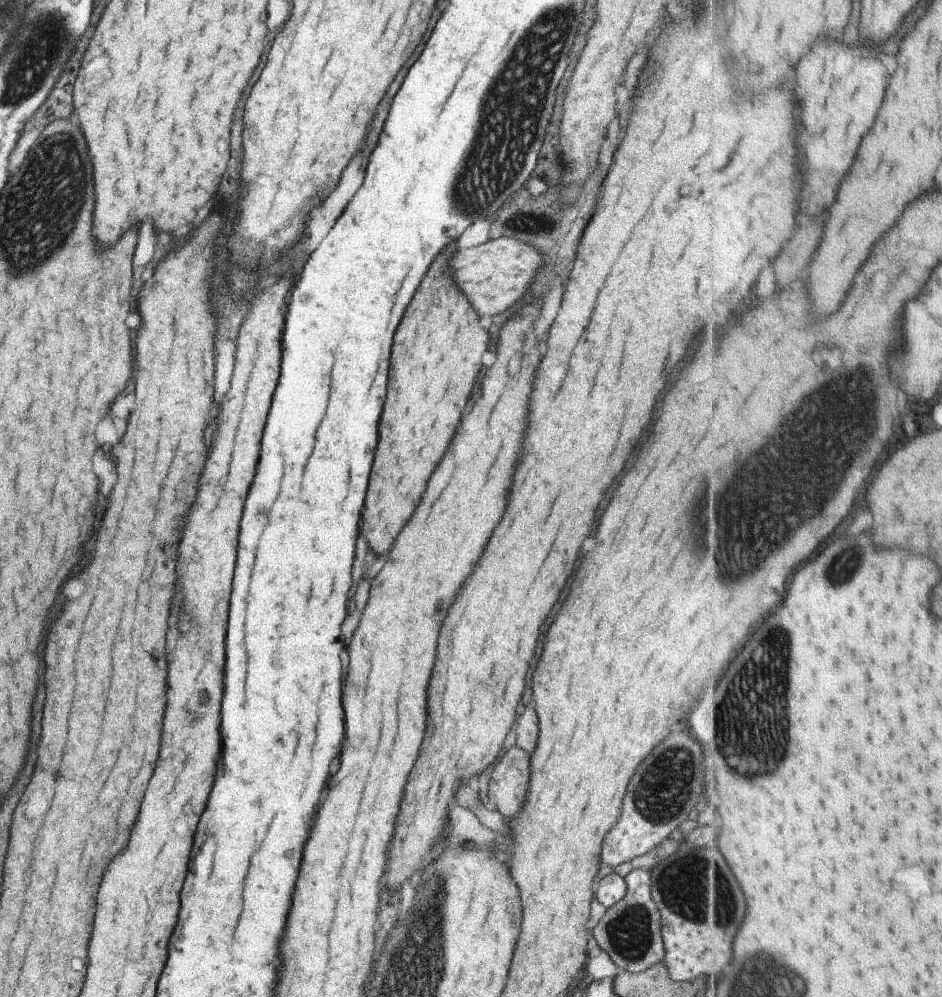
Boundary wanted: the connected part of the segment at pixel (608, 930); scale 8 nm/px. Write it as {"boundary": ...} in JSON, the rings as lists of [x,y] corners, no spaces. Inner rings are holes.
{"boundary":[[[642,869],[631,870],[625,877],[625,896],[613,908],[605,910],[593,928],[593,938],[599,948],[618,966],[636,973],[662,962],[664,948],[661,944],[660,914],[650,891],[650,873]]]}

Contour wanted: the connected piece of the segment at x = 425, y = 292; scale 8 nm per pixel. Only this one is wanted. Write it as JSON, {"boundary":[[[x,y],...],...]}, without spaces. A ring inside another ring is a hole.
{"boundary":[[[451,248],[451,252],[445,252],[443,256],[439,256],[439,258],[435,258],[435,260],[431,262],[429,270],[425,272],[425,276],[423,276],[419,288],[417,288],[417,292],[413,294],[409,306],[405,308],[405,314],[403,314],[399,326],[397,326],[395,332],[393,332],[393,342],[391,342],[391,352],[389,352],[387,394],[385,394],[383,410],[381,410],[381,418],[379,418],[379,440],[377,440],[377,446],[375,446],[375,456],[373,456],[373,464],[371,464],[371,472],[369,472],[367,496],[365,496],[365,504],[363,504],[363,510],[361,510],[361,522],[363,522],[363,526],[361,526],[361,530],[359,530],[359,532],[365,536],[365,544],[369,546],[369,550],[371,550],[373,554],[377,554],[377,556],[385,556],[385,554],[387,554],[391,542],[395,540],[395,536],[401,532],[403,524],[405,524],[405,522],[409,520],[409,516],[413,514],[413,510],[415,510],[415,506],[417,506],[417,502],[419,502],[423,490],[425,490],[425,482],[427,482],[431,470],[437,466],[441,454],[445,452],[445,448],[447,448],[447,444],[449,444],[449,440],[451,440],[451,436],[453,436],[453,432],[455,432],[455,426],[457,426],[457,422],[459,422],[459,418],[461,418],[461,412],[463,412],[463,406],[465,406],[465,396],[467,396],[467,392],[471,390],[471,386],[475,384],[475,378],[477,378],[477,374],[479,374],[479,368],[481,368],[481,354],[483,354],[485,348],[487,348],[487,332],[479,326],[477,314],[471,310],[471,306],[467,306],[467,300],[463,298],[461,292],[457,292],[456,286],[452,284],[450,277],[446,274],[447,258],[449,258],[449,254],[452,255],[454,253],[454,250],[455,249]]]}

